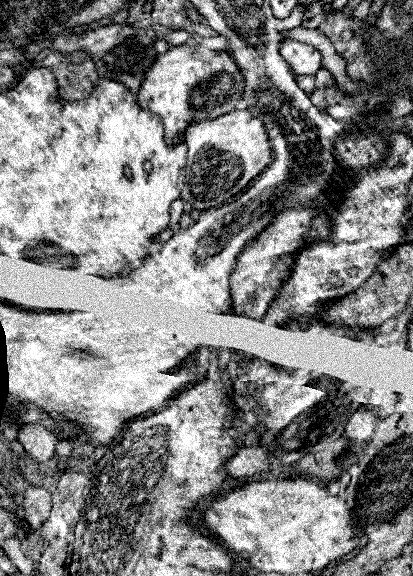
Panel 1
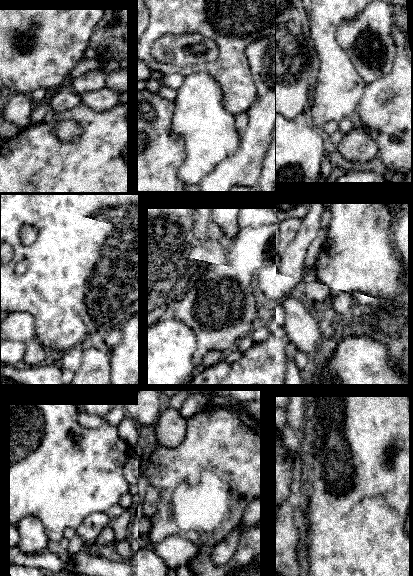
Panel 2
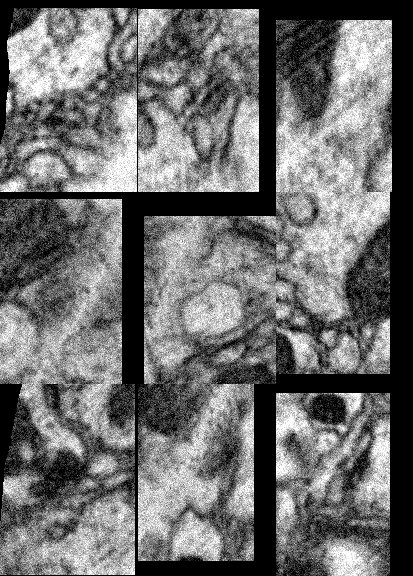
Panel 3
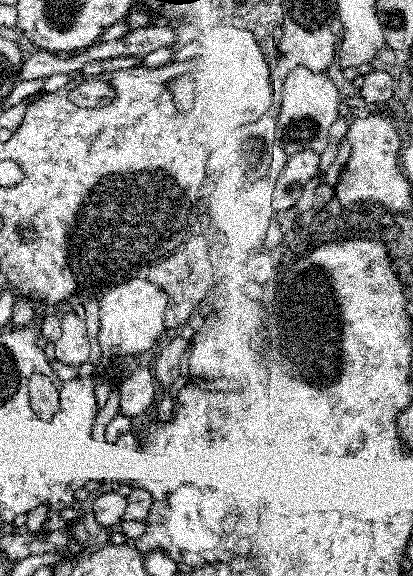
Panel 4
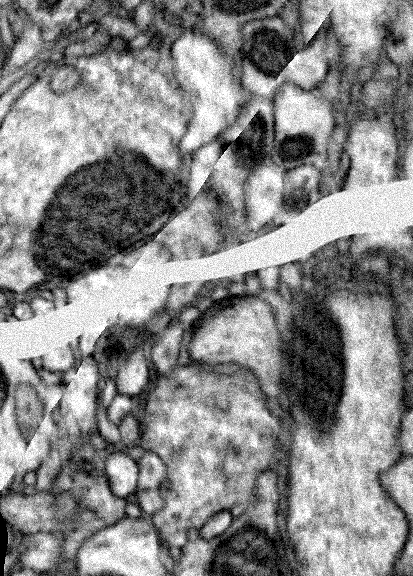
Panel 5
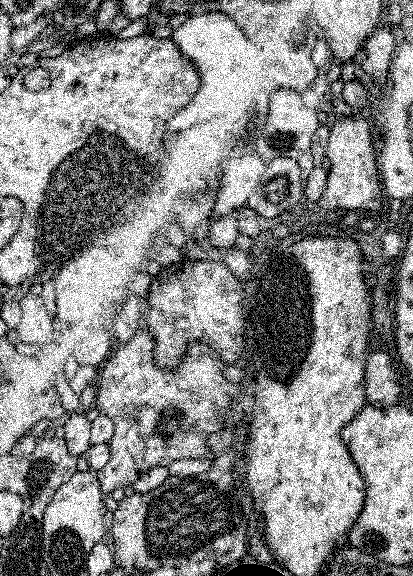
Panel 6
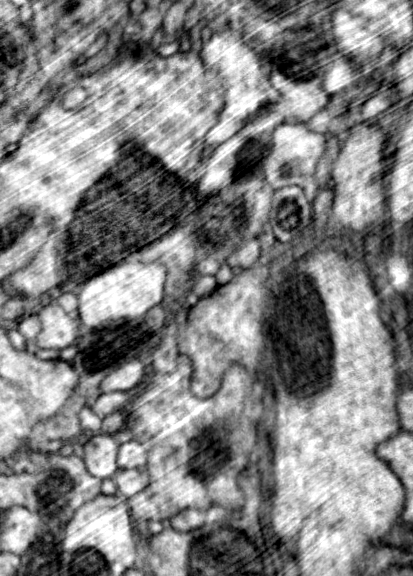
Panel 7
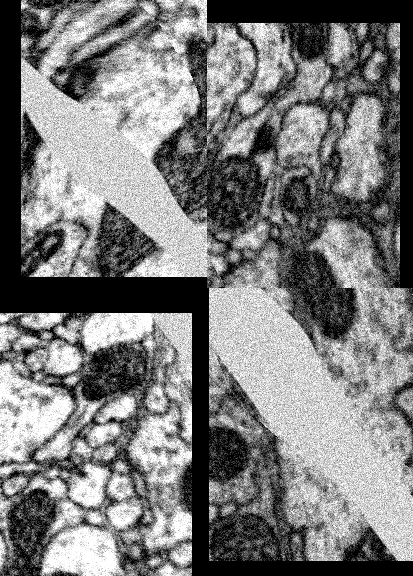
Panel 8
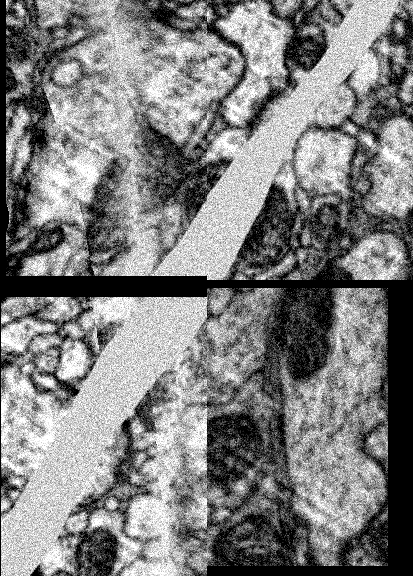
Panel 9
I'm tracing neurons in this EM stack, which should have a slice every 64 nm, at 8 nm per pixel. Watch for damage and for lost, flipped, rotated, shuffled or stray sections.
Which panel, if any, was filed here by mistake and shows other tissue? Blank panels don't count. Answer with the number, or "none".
1

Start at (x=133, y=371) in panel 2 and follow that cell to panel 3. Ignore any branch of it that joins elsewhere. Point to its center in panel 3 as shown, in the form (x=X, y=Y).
(x=1, y=342)

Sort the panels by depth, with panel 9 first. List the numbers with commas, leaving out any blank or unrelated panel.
9, 8, 7, 6, 5, 4, 3, 2

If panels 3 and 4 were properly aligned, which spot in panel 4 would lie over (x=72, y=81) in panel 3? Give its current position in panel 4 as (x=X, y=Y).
(x=54, y=493)

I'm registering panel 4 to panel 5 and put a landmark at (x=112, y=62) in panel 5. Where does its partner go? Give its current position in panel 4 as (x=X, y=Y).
(x=150, y=73)

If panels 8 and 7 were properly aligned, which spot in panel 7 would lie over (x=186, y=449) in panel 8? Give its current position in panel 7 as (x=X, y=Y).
(x=194, y=403)

